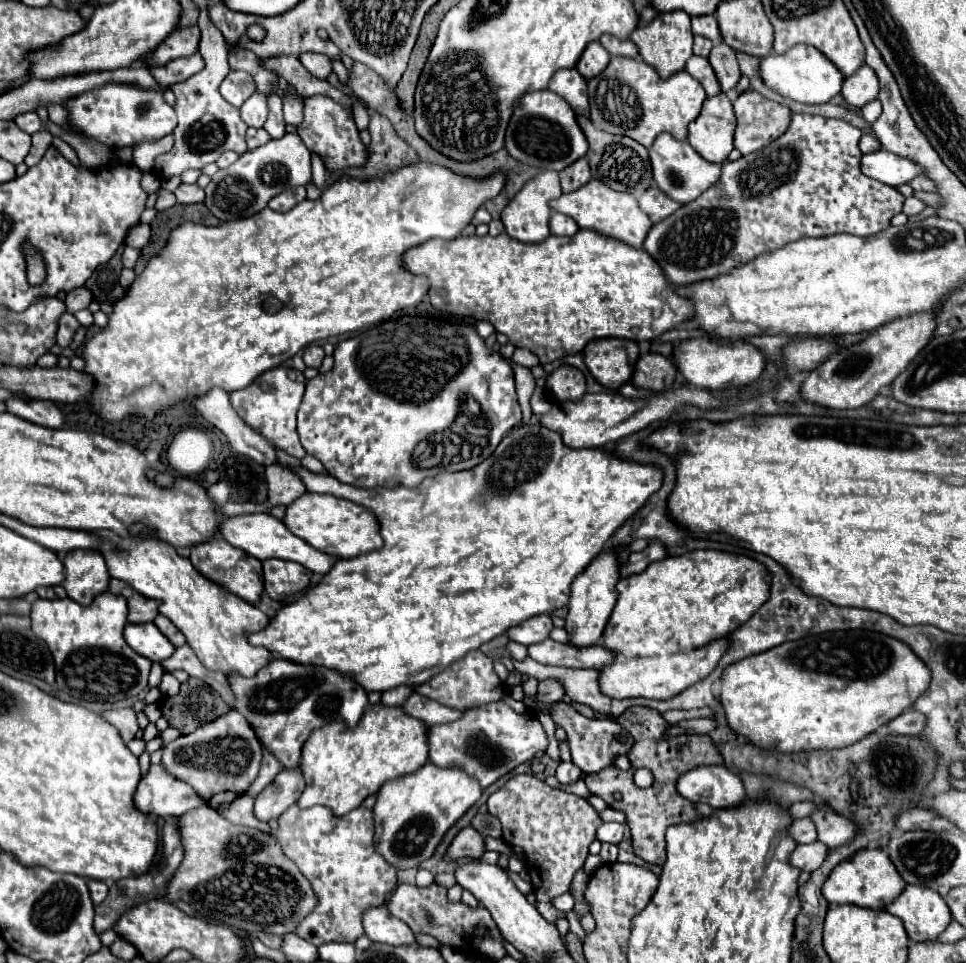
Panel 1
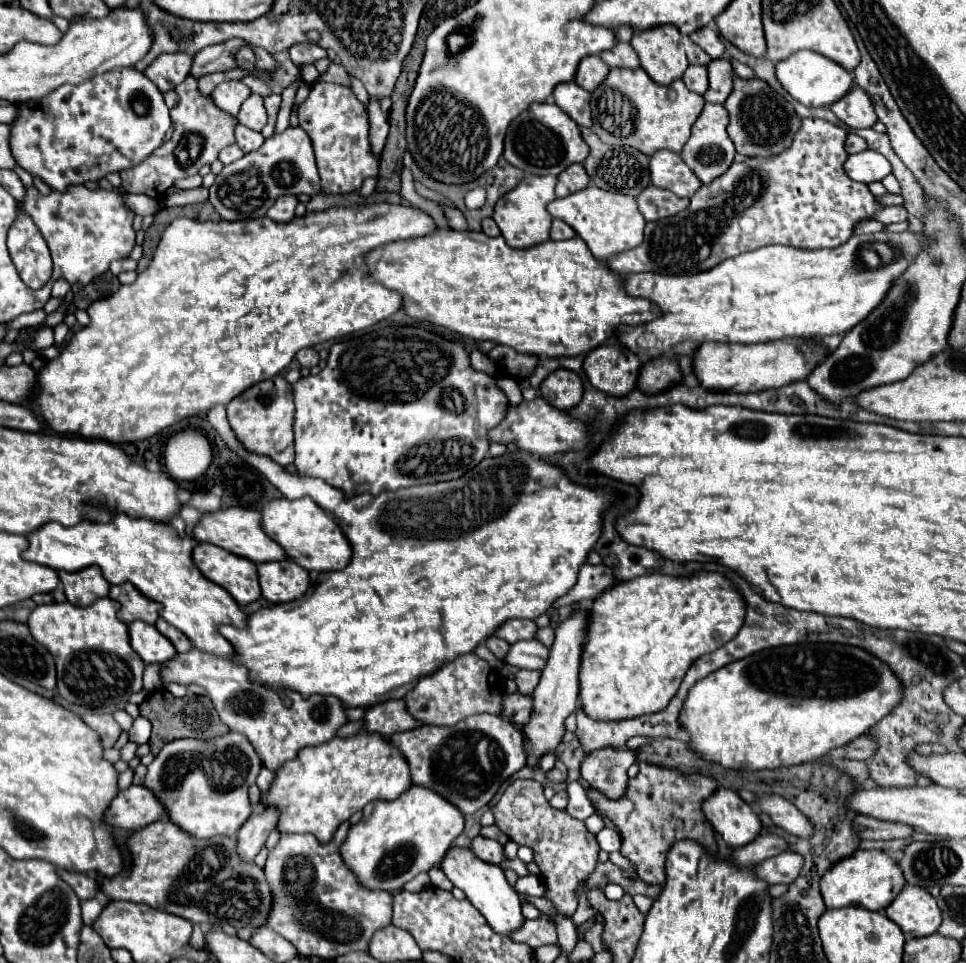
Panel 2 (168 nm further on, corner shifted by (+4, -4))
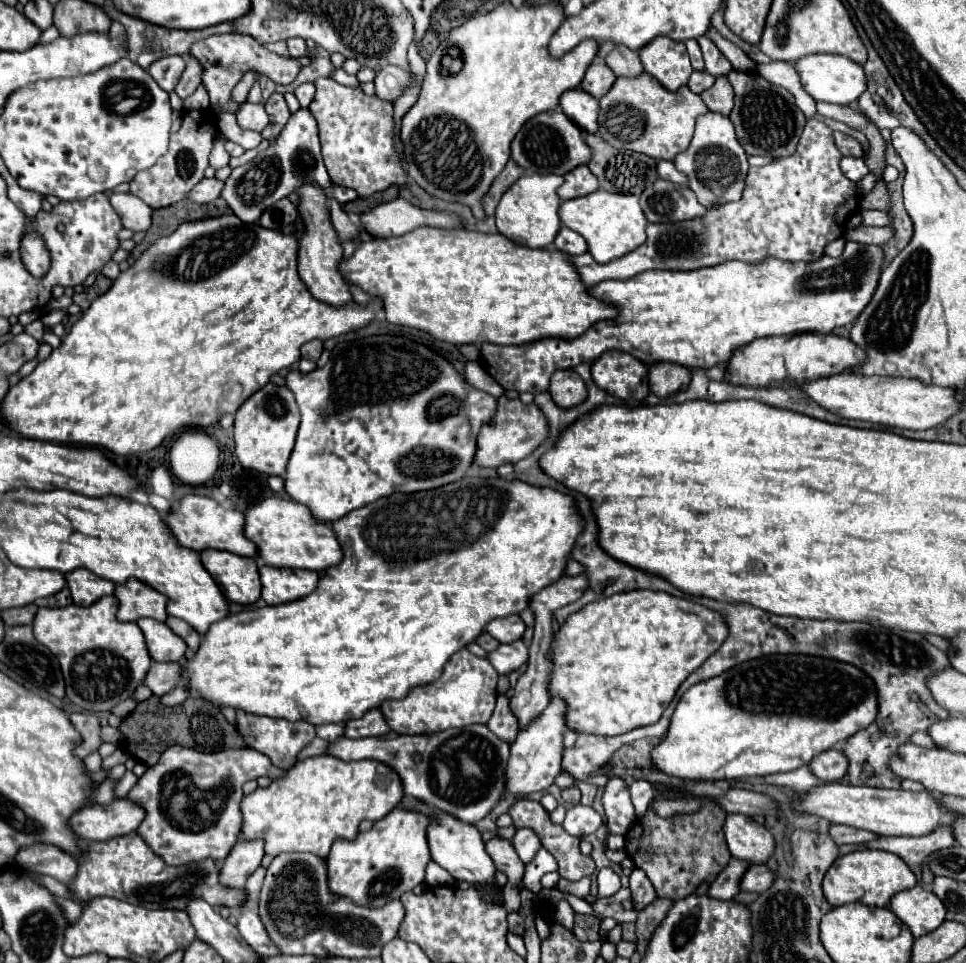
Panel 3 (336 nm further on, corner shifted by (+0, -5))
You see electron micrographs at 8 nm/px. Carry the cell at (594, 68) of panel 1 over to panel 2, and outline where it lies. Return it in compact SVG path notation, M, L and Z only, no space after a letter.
M587 55L581 59L575 81L577 85L581 85L587 91L593 91L595 87L599 87L603 83L603 79L607 77L609 67L601 61L599 55Z

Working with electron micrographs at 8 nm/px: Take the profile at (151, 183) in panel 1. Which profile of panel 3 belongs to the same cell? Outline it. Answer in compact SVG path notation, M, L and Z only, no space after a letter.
M111 194L109 200L111 200L111 206L119 214L125 228L129 228L133 232L145 232L151 226L153 210L145 202L141 202L137 196L133 196L133 194Z

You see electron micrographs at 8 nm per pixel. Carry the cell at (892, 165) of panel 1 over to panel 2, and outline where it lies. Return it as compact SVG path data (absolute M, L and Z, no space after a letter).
M867 149L857 155L849 155L849 159L845 161L845 171L853 181L859 183L883 181L887 175L893 173L891 163L873 149Z

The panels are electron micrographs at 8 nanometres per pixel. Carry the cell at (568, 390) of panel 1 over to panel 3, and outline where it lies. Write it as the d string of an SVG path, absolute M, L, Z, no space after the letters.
M557 370L551 376L549 394L559 408L571 408L587 398L587 386L575 370Z

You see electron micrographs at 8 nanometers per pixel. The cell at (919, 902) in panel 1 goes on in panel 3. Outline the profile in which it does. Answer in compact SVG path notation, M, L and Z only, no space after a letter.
M919 884L909 890L897 892L891 898L889 906L895 916L909 926L915 938L933 932L945 920L945 906L941 904L941 900L933 892L923 890Z

